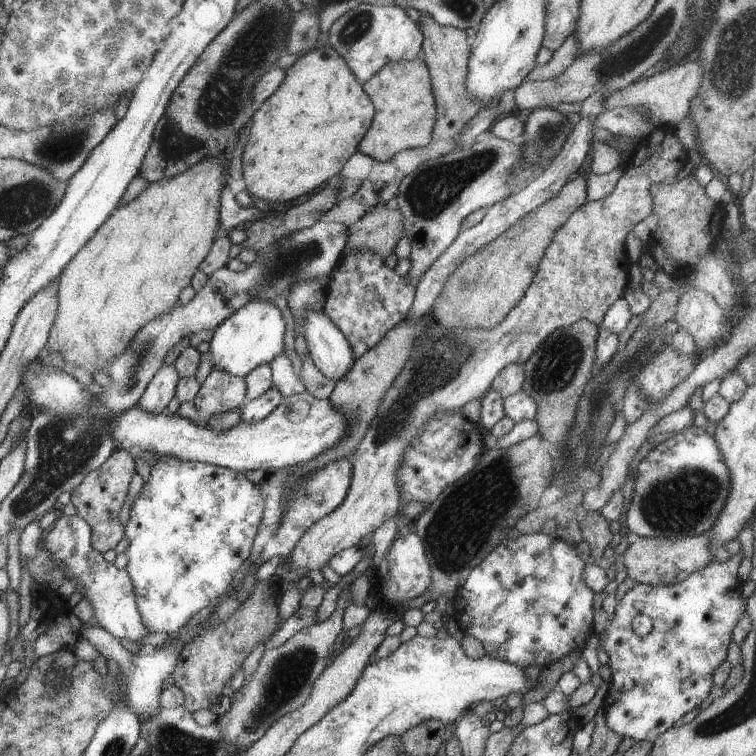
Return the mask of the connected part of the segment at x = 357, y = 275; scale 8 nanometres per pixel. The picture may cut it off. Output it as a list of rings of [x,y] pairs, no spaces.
[[[368,250],[346,253],[330,272],[323,310],[340,328],[354,360],[374,348],[374,344],[398,326],[398,322],[406,319],[416,294],[416,284],[406,278],[408,276],[400,276],[385,264],[385,260]]]

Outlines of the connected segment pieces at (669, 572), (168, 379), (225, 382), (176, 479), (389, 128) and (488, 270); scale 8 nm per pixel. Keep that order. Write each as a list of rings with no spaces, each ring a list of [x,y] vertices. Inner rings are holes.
[[[707,533],[682,539],[640,537],[626,548],[622,560],[628,576],[635,583],[645,583],[649,586],[674,585],[683,582],[688,576],[706,568],[712,562],[710,538]]]
[[[163,364],[146,386],[146,390],[138,400],[138,408],[156,414],[165,412],[169,402],[176,396],[176,388],[179,382],[175,364]]]
[[[212,368],[208,378],[202,382],[194,398],[194,406],[204,419],[218,416],[240,408],[246,402],[244,378],[230,376],[218,368]]]
[[[173,458],[154,466],[148,482],[142,486],[132,505],[130,520],[124,529],[124,535],[130,541],[125,552],[128,557],[126,571],[134,584],[140,616],[144,626],[150,628],[150,633],[176,632],[198,610],[206,608],[214,598],[228,591],[234,574],[250,556],[264,508],[264,498],[258,485],[250,482],[242,472]]]
[[[421,58],[412,61],[388,62],[363,85],[363,90],[372,100],[375,114],[370,129],[358,144],[358,151],[375,161],[391,161],[398,152],[429,147],[436,121],[436,104],[432,92],[431,75]]]
[[[586,165],[562,186],[556,196],[528,212],[509,230],[482,246],[476,254],[470,254],[466,260],[462,260],[450,272],[444,289],[434,302],[430,311],[433,319],[450,328],[488,329],[498,326],[526,294],[556,230],[587,202],[588,172],[590,166]]]

